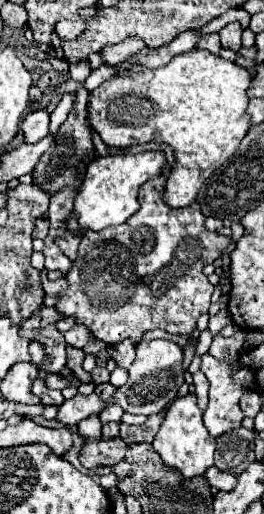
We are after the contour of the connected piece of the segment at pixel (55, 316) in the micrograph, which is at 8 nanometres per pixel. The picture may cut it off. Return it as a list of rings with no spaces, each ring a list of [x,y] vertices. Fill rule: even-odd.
[[[41,308],[41,328],[49,326],[49,324],[55,324],[59,320],[61,320],[61,316],[55,308]]]

